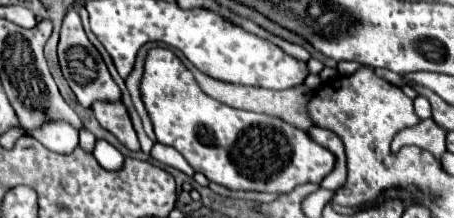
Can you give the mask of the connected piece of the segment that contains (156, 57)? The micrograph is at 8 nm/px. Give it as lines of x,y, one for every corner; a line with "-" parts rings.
171,52
147,54
141,94
157,142
173,146
197,172
231,190
285,194
299,184
319,184
335,168
335,156
313,142
305,130
269,114
231,108
207,96
193,74

